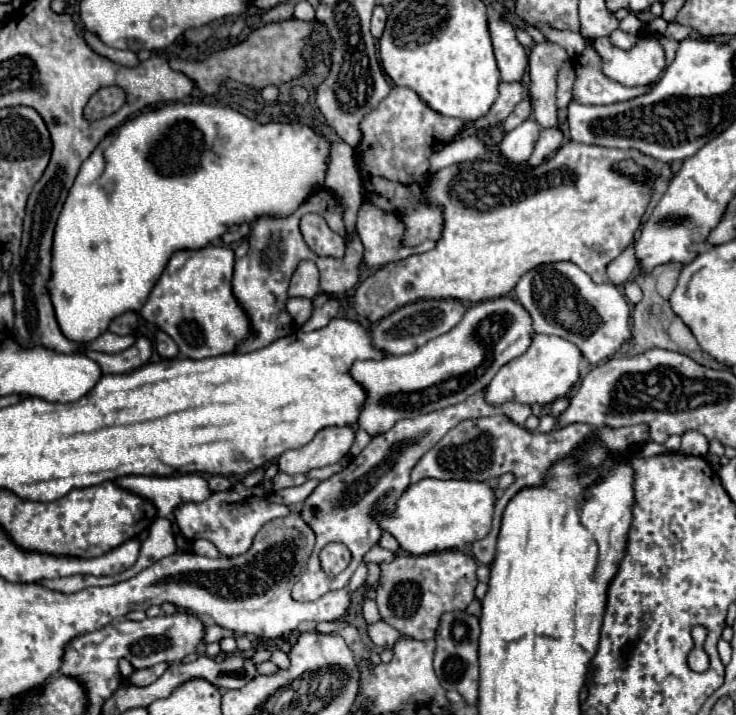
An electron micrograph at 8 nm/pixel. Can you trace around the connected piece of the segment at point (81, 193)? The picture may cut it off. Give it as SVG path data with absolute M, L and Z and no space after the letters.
M194 101L192 103L170 103L160 109L142 113L138 117L128 119L114 135L114 141L108 143L104 149L108 157L104 157L104 173L100 177L88 177L88 173L78 173L68 199L60 211L56 229L54 229L54 243L52 243L52 281L48 281L48 293L52 293L52 305L56 309L56 321L70 341L86 343L94 341L98 335L102 335L110 321L126 311L140 311L144 301L148 299L148 293L160 279L160 273L164 271L170 255L178 249L200 249L208 245L214 239L220 239L226 229L232 225L252 223L260 217L288 217L288 213L294 213L316 189L324 187L324 175L328 171L328 157L330 157L330 141L312 129L306 123L258 123L256 119L250 119L232 107L219 103L204 103Z

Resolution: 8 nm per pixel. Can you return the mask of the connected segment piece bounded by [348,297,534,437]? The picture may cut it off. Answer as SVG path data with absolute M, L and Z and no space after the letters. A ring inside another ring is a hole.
M498 297L498 299L492 299L492 301L482 301L482 303L472 305L464 313L464 319L454 329L450 329L448 333L444 333L436 339L430 339L426 345L422 345L420 349L416 349L412 353L398 355L398 357L386 355L378 361L376 359L354 361L348 373L366 391L366 401L360 409L358 427L366 429L366 433L370 437L376 437L376 435L392 429L392 425L400 419L418 417L418 415L424 415L424 413L430 413L430 411L436 411L436 409L444 409L448 405L456 405L456 403L464 401L472 393L482 391L492 381L492 377L498 373L498 369L502 365L520 357L522 353L526 353L526 349L530 347L530 341L532 341L532 333L534 333L534 329L532 329L532 319L530 319L528 311L518 301L514 301L512 297ZM468 373L474 375L474 381L468 387L456 385L456 389L452 391L450 379L460 379Z

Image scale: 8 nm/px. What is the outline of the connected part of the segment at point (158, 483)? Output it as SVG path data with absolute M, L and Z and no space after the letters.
M179 473L169 477L126 475L116 479L116 485L152 501L156 505L158 517L168 519L172 523L174 533L178 533L174 511L182 503L200 503L212 495L208 479L198 473Z

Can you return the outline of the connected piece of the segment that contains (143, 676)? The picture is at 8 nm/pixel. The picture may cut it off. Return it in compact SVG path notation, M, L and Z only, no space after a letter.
M160 663L160 665L148 667L148 669L134 671L134 673L128 677L128 683L126 683L126 685L136 685L136 687L150 685L150 683L154 683L154 681L164 673L164 669L166 669L166 667L168 667L168 663Z

